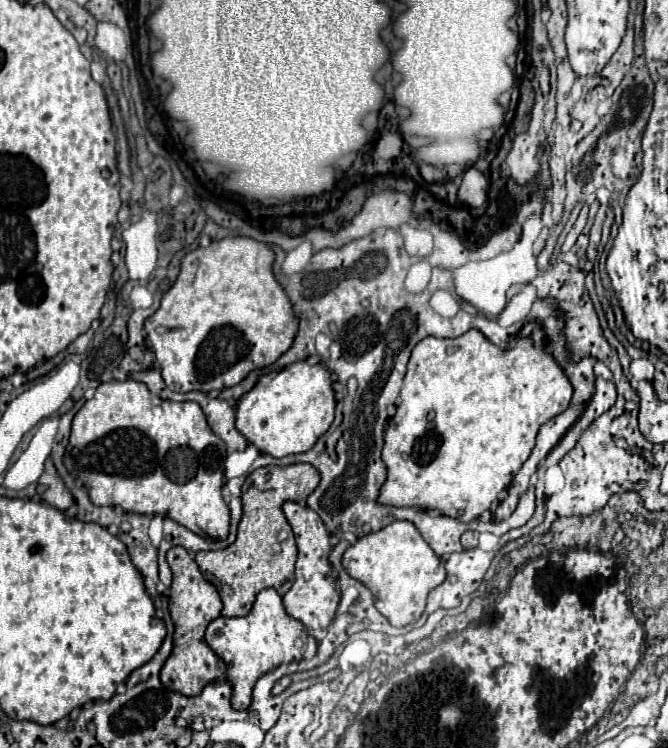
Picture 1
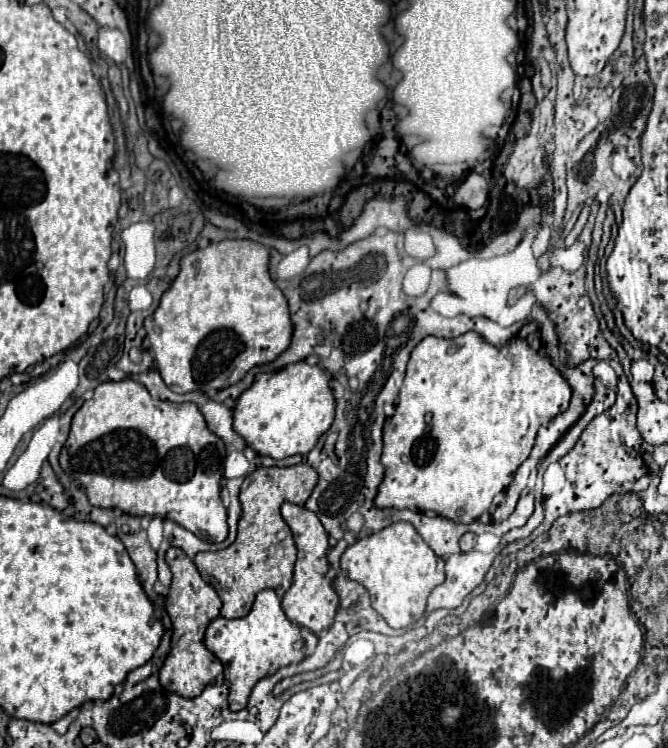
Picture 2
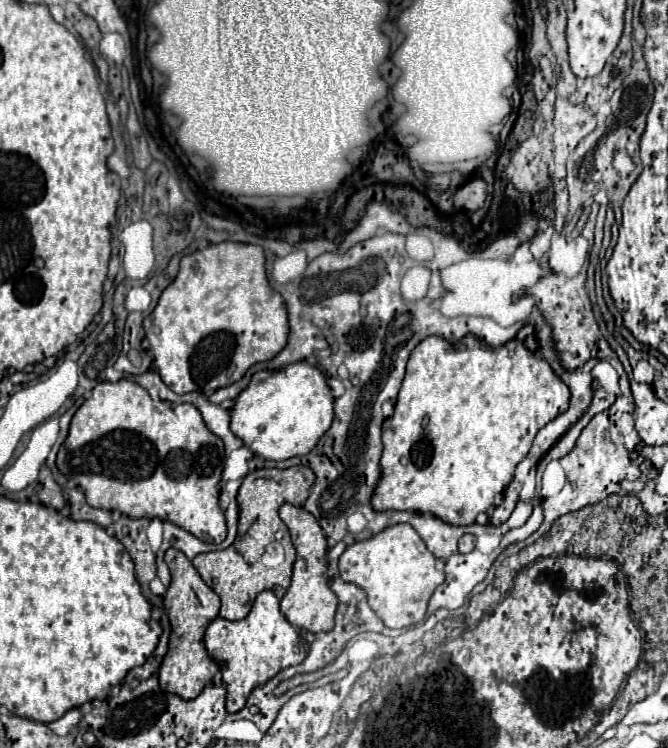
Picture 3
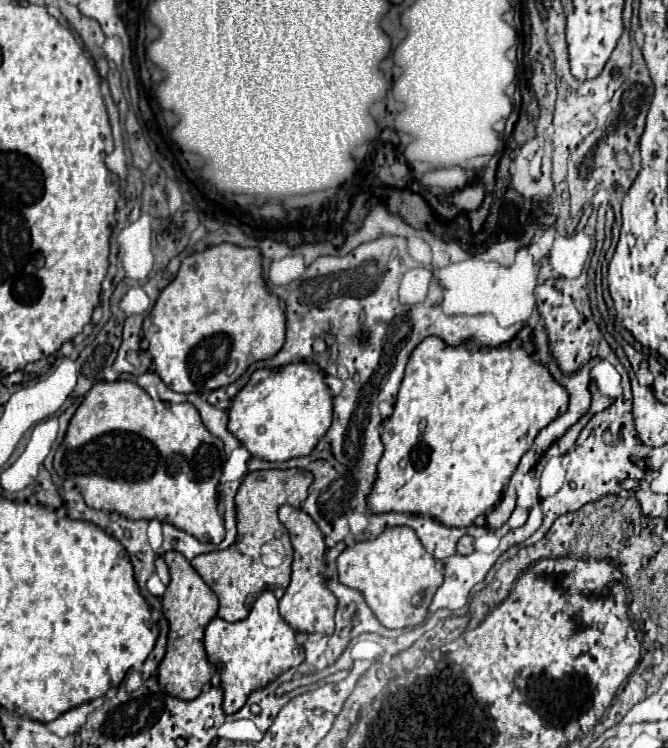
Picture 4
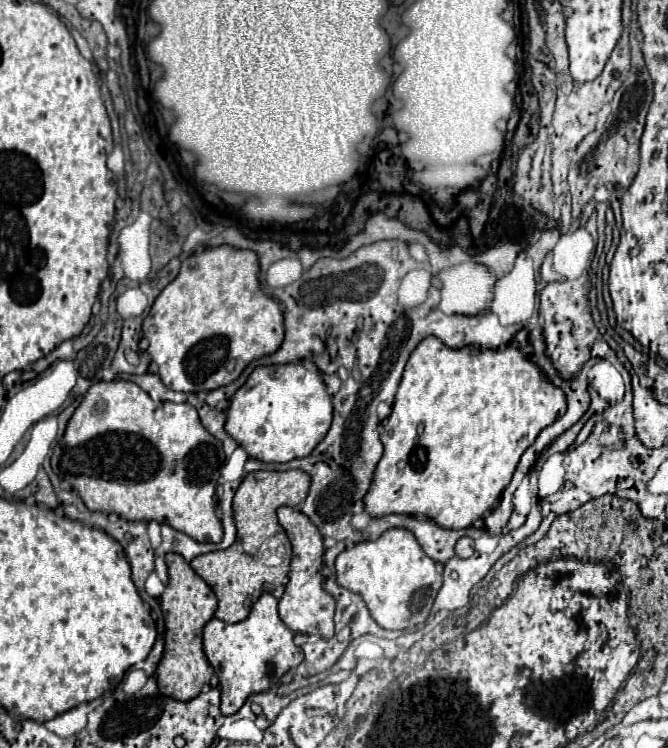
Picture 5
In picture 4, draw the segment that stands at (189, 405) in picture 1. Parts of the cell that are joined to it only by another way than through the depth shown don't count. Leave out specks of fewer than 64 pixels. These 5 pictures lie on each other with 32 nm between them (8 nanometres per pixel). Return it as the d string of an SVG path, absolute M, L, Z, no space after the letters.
M114 380L94 384L78 406L62 444L56 448L54 470L64 478L70 476L84 502L94 510L118 512L128 520L168 522L200 542L220 544L224 540L224 520L218 512L218 484L224 462L222 440L204 428L192 404L156 404L138 384Z

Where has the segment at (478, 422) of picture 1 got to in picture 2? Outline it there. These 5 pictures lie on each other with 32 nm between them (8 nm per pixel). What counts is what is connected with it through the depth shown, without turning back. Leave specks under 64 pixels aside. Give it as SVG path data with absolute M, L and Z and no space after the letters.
M466 332L460 338L454 340L446 340L446 338L436 338L436 336L426 336L410 354L408 360L408 368L406 368L406 378L404 384L400 388L400 396L398 396L398 404L396 404L396 412L390 420L386 420L384 424L384 452L382 452L382 466L384 466L384 480L378 486L378 494L374 498L374 506L376 508L418 508L422 512L436 512L442 518L448 518L452 522L462 522L462 524L470 524L474 522L482 512L486 512L492 506L492 500L496 494L500 494L502 490L506 490L506 486L512 482L516 468L528 458L532 446L534 446L534 438L536 432L542 424L550 422L554 416L562 414L568 404L570 404L570 396L572 390L568 388L568 382L560 376L560 372L556 372L556 368L552 368L552 362L546 356L540 356L536 350L532 350L528 346L526 340L516 338L510 348L506 352L502 352L500 348L488 344L480 334L476 332Z

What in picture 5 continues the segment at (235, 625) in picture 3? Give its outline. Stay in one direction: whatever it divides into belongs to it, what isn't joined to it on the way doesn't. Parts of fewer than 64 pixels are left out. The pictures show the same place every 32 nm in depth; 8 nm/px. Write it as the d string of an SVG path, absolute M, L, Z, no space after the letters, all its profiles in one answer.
M270 594L260 596L242 622L224 624L212 618L204 626L204 654L220 680L220 712L224 716L238 712L250 694L270 690L290 668L296 668L304 660L302 650L292 638L294 634L278 616L278 600Z

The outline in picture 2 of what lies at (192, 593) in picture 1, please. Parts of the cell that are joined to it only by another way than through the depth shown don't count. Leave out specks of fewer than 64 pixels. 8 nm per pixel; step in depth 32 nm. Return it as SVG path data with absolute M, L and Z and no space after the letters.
M170 548L166 552L166 562L172 570L172 584L166 594L166 612L172 620L172 642L170 652L160 668L160 684L168 692L174 692L182 698L196 698L204 686L212 684L214 678L222 674L222 664L204 644L206 626L218 618L222 602L216 590L202 580L194 562L180 552L180 548Z

